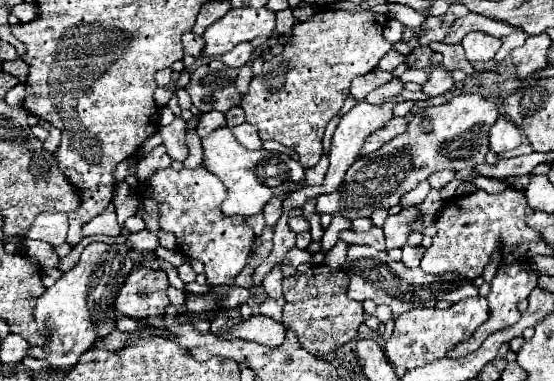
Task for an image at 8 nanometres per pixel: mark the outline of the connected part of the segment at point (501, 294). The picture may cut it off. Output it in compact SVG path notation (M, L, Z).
M514 263L510 265L506 271L498 271L494 275L494 279L490 281L490 293L486 295L488 299L488 309L490 309L490 317L486 323L482 323L478 327L478 331L474 331L474 335L468 339L468 343L458 343L458 347L454 347L448 357L464 357L468 353L474 353L492 333L506 329L510 325L514 325L520 319L520 311L518 311L518 301L522 301L524 297L530 295L530 291L536 287L538 283L538 275L526 265L526 263Z

